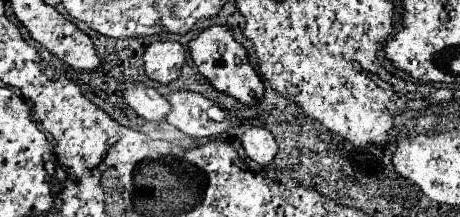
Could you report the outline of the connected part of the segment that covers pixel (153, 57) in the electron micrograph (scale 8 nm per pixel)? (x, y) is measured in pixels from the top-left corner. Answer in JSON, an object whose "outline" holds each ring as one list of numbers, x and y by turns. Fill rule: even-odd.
{"outline":[[155,40,147,46,143,62,145,62,145,72,151,80,169,84,181,74,181,66,185,62,185,46,171,40,165,42]]}

